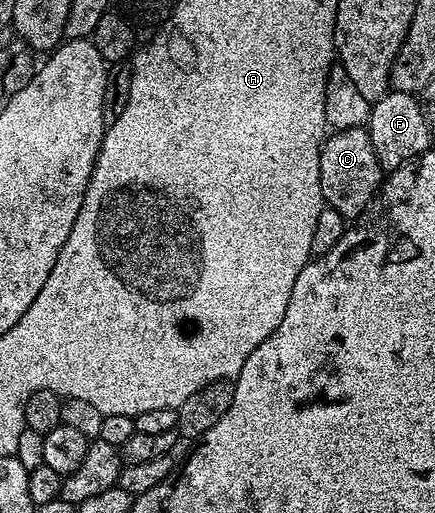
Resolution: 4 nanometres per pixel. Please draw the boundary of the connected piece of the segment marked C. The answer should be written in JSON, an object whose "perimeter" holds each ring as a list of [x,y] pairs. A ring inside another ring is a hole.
{"perimeter":[[[365,128],[340,129],[331,132],[322,143],[320,151],[320,191],[329,208],[340,211],[347,219],[361,217],[378,193],[384,180],[384,170],[372,151],[370,134]]]}

